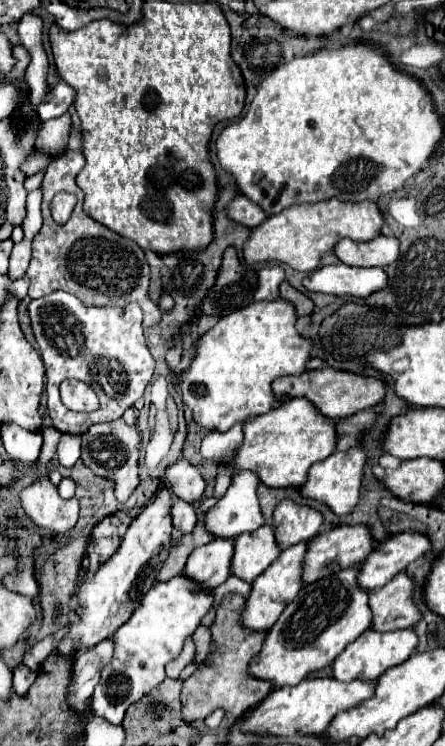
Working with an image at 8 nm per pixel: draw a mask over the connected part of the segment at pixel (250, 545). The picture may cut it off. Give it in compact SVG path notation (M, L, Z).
M263 525L259 531L243 533L235 537L233 559L231 559L231 575L251 583L257 575L261 575L281 553L273 537L273 525Z

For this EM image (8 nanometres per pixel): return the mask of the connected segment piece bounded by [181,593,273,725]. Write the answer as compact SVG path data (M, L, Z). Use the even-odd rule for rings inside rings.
M229 593L221 599L217 607L217 617L211 623L211 653L205 657L201 667L183 681L181 689L181 717L189 725L197 719L205 719L215 709L225 709L233 717L241 717L247 713L255 703L263 701L271 693L271 683L257 681L247 675L247 665L255 653L259 653L265 633L251 633L239 627L239 605L243 605L243 597L237 593Z

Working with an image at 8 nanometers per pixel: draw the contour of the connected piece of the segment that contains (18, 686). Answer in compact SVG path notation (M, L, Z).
M19 665L15 669L15 691L17 691L17 695L25 697L29 693L29 687L35 683L35 679L37 679L37 673L33 673L27 667Z

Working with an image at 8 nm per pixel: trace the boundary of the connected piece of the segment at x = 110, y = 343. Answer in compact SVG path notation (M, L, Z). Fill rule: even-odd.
M55 291L29 303L29 317L39 353L45 363L45 391L47 391L47 413L53 427L61 433L83 435L91 425L103 421L115 421L143 397L147 383L151 381L155 359L151 357L145 335L143 335L143 313L137 303L123 307L91 307L85 305L71 293ZM65 379L81 379L97 391L101 401L97 411L77 413L63 406L59 397L59 385Z

